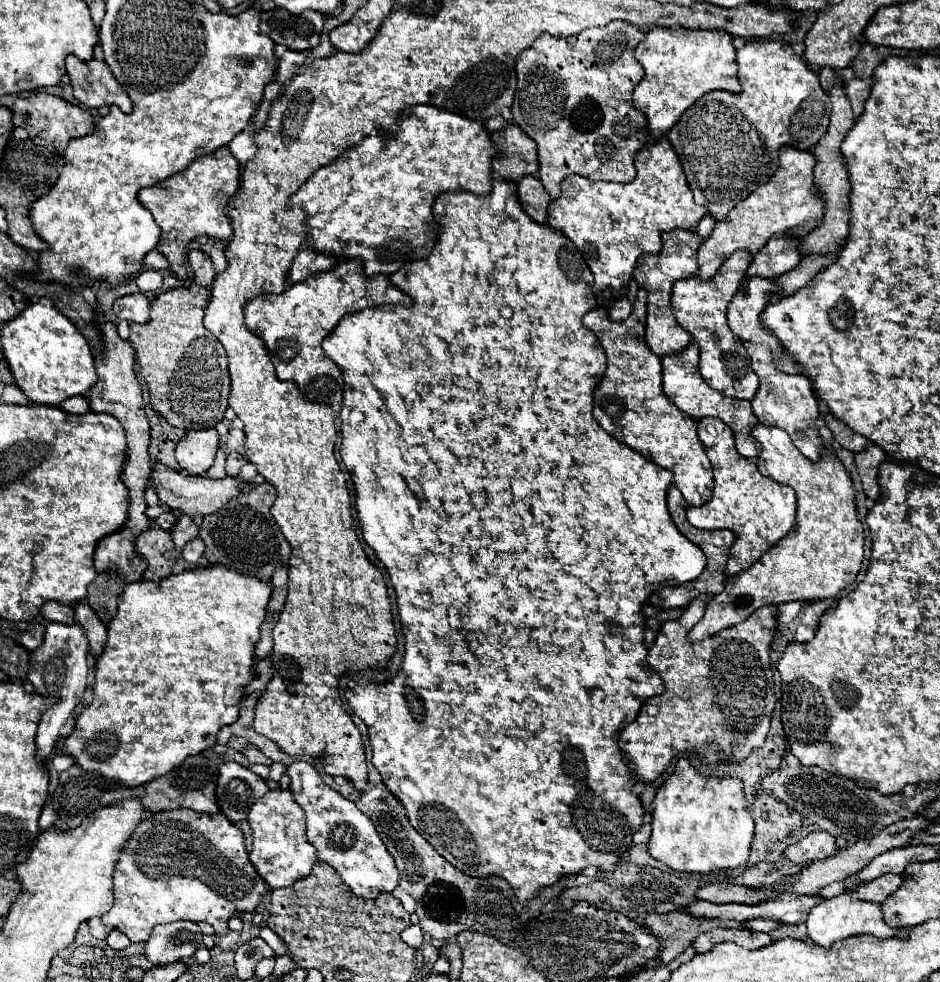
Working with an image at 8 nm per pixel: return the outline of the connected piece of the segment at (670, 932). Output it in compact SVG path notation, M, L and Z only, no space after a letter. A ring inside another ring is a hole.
M675 910L669 914L651 914L647 916L647 928L659 936L661 948L659 960L649 962L649 966L659 966L675 960L685 948L689 948L701 932L713 928L745 928L743 922L735 920L717 920L717 918L695 918L685 910Z

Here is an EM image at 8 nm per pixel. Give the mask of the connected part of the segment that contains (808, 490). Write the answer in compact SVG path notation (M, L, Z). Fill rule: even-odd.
M755 424L755 428L751 430L751 436L761 444L761 452L757 456L757 468L761 470L761 474L779 484L787 484L795 490L797 522L791 528L791 532L787 532L773 548L769 548L749 570L727 578L725 590L709 602L703 620L699 620L699 624L695 624L695 628L689 632L687 638L691 642L705 640L707 636L717 634L719 630L731 628L731 626L747 620L749 614L753 614L757 608L761 608L765 604L785 604L785 602L793 602L793 600L815 602L815 600L831 598L855 582L861 562L863 562L863 526L861 526L861 522L857 518L857 510L855 510L855 488L853 488L851 476L845 470L843 462L829 452L828 457L824 455L821 456L819 462L811 462L799 450L795 450L795 446L793 446L791 438L785 434L785 430L775 428L775 426Z

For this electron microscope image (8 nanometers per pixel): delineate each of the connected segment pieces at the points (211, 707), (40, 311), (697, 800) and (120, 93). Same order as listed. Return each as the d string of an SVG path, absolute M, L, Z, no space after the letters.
M219 564L197 566L197 568L185 570L181 574L171 574L167 578L163 578L161 582L141 580L141 582L127 584L123 594L117 598L117 606L119 606L117 616L107 626L107 634L109 634L107 646L105 646L103 654L97 658L97 662L95 662L93 702L77 718L73 734L65 738L63 752L71 754L75 758L75 762L79 766L83 766L83 770L97 770L105 778L121 782L121 784L133 788L133 786L141 786L145 782L151 782L151 780L167 774L169 770L179 766L179 762L183 762L187 756L199 754L199 752L215 746L217 732L223 726L233 724L239 718L239 702L243 698L243 688L255 676L255 646L259 642L259 626L263 624L263 620L267 616L265 608L267 608L267 602L271 598L271 592L273 592L271 582L263 582L261 578L239 574L239 572L235 572L235 570L227 568L227 566L219 566Z
M39 298L13 320L5 322L1 342L17 386L33 404L59 406L71 396L87 394L97 382L97 370L87 340L49 298Z
M687 758L677 760L675 772L657 790L651 826L649 854L673 870L699 874L743 866L755 836L743 782L735 776L703 776Z
M67 58L67 74L71 78L75 98L87 108L119 106L123 112L131 112L131 100L123 86L115 80L109 66L99 60L79 62L79 58Z

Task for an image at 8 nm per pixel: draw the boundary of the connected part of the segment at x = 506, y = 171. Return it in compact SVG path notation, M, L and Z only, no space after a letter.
M513 122L505 130L493 134L493 144L499 148L499 156L493 158L493 170L503 180L519 182L527 174L537 174L537 146L519 126Z

